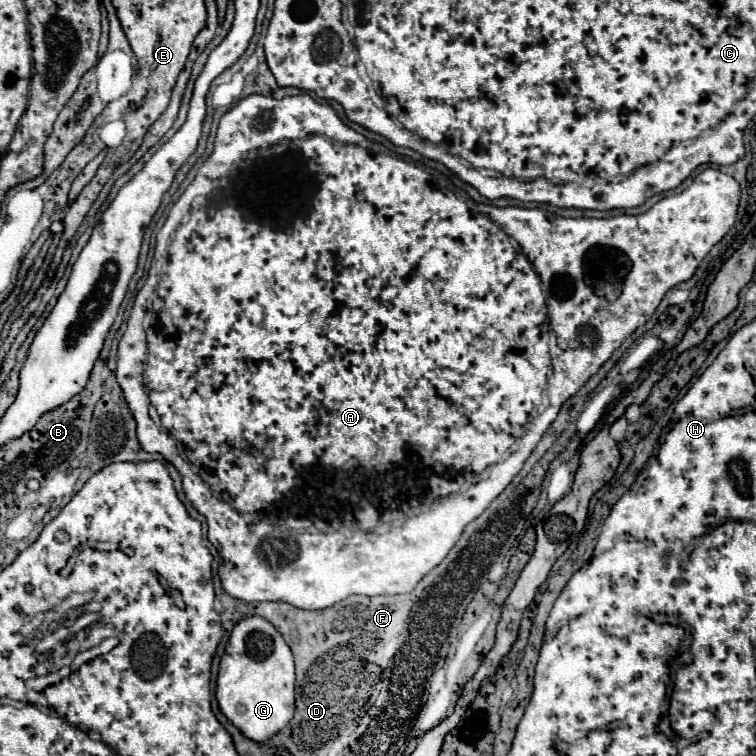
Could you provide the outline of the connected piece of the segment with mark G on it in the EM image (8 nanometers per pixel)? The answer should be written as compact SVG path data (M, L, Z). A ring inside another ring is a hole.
M254 615L242 619L220 659L216 701L224 717L250 741L264 743L294 717L294 657L272 623Z

